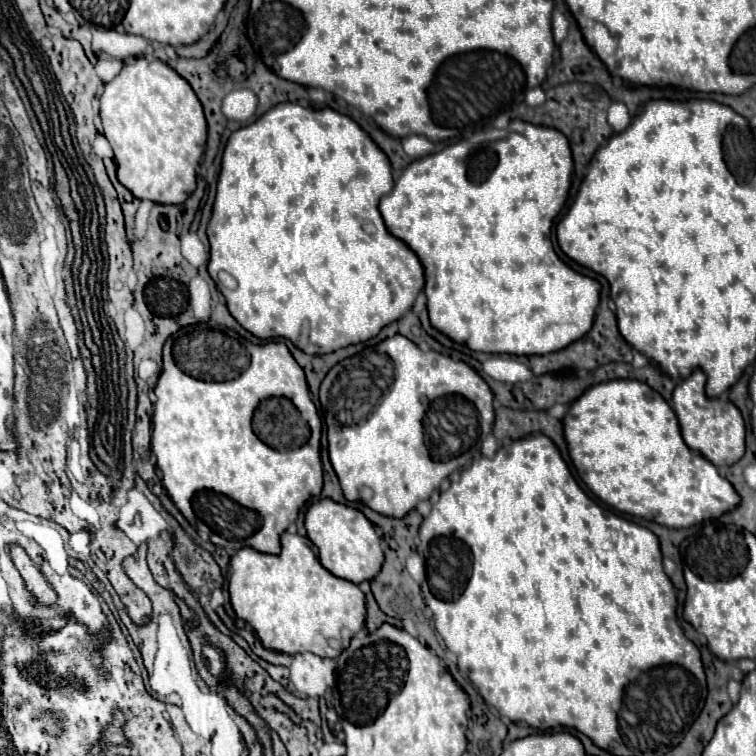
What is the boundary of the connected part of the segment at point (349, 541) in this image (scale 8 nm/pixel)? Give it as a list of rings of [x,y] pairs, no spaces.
[[[320,499],[308,507],[304,527],[308,539],[318,549],[322,567],[328,569],[332,575],[358,585],[362,581],[374,579],[374,575],[380,571],[384,561],[380,537],[376,535],[374,525],[358,509],[334,503],[332,499]]]

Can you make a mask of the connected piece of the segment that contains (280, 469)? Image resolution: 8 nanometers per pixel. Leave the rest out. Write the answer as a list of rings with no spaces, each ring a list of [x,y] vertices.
[[[196,323],[196,325],[182,327],[164,343],[162,371],[160,371],[160,377],[156,381],[154,395],[156,395],[156,401],[154,401],[154,415],[152,415],[152,443],[150,443],[150,447],[152,447],[152,453],[156,457],[156,467],[162,471],[162,485],[164,485],[166,493],[170,495],[170,499],[174,501],[174,505],[178,507],[178,511],[188,519],[188,523],[192,527],[196,527],[198,533],[204,533],[208,537],[208,541],[214,543],[216,547],[238,551],[246,545],[246,547],[252,547],[260,553],[278,555],[280,553],[280,541],[278,541],[280,535],[286,531],[286,527],[290,523],[296,521],[296,517],[300,513],[298,509],[308,499],[312,499],[316,493],[320,495],[320,491],[322,491],[322,461],[320,459],[322,419],[318,417],[318,411],[310,399],[304,371],[294,361],[288,347],[284,343],[256,345],[256,343],[250,343],[242,337],[230,337],[228,333],[224,333],[222,327],[218,327],[214,323]]]

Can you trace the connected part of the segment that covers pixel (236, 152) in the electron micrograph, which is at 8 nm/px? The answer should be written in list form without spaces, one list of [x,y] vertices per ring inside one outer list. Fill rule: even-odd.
[[[280,103],[266,111],[262,117],[258,117],[254,123],[234,131],[226,143],[224,155],[222,155],[222,167],[218,175],[218,187],[216,187],[216,201],[212,207],[212,219],[208,223],[206,235],[210,241],[210,261],[208,261],[208,273],[214,279],[216,287],[226,297],[226,307],[230,315],[254,337],[258,339],[270,339],[270,337],[284,337],[292,341],[300,351],[308,355],[326,355],[332,351],[338,351],[348,345],[364,343],[380,333],[382,327],[386,327],[392,321],[398,321],[406,311],[410,311],[412,303],[416,301],[418,293],[424,287],[424,269],[418,261],[418,257],[406,247],[404,241],[392,237],[386,231],[386,225],[378,211],[378,201],[382,195],[386,195],[394,181],[392,181],[392,167],[388,157],[380,151],[380,147],[346,115],[340,115],[332,109],[312,109],[302,107],[298,103]],[[226,271],[236,281],[236,289],[226,289],[218,281],[218,273]]]

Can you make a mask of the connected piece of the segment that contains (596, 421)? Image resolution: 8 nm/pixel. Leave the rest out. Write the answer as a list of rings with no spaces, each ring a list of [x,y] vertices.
[[[616,379],[586,389],[578,399],[570,403],[562,425],[568,453],[580,479],[598,499],[620,513],[642,517],[664,527],[682,529],[692,527],[704,519],[720,517],[740,503],[738,493],[724,477],[720,477],[718,469],[708,459],[686,447],[674,411],[662,399],[662,395],[658,395],[646,383]]]

